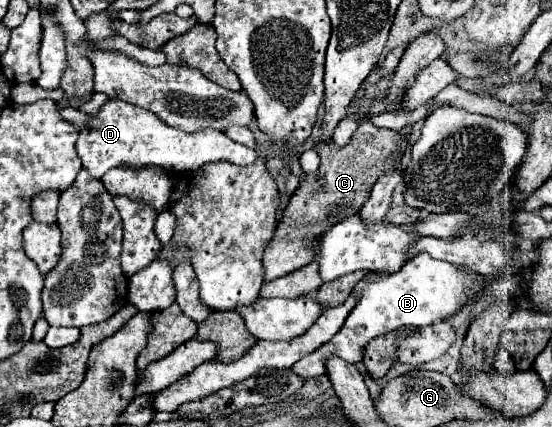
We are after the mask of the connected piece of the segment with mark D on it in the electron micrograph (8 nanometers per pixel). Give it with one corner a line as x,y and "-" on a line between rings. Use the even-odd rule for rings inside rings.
108,100
98,116
86,116
76,108
60,108
64,120
78,126
78,142
76,150
84,164
84,168
92,174
92,178
102,178
110,168
120,164
132,166
162,166
170,172
186,172
198,170
210,162
230,162
236,166
252,166
258,160
256,150
248,150
238,142
230,140
226,134
218,130
204,130
200,134
184,134
172,126
166,126
156,118
156,114
136,108
132,104
124,104
120,100

